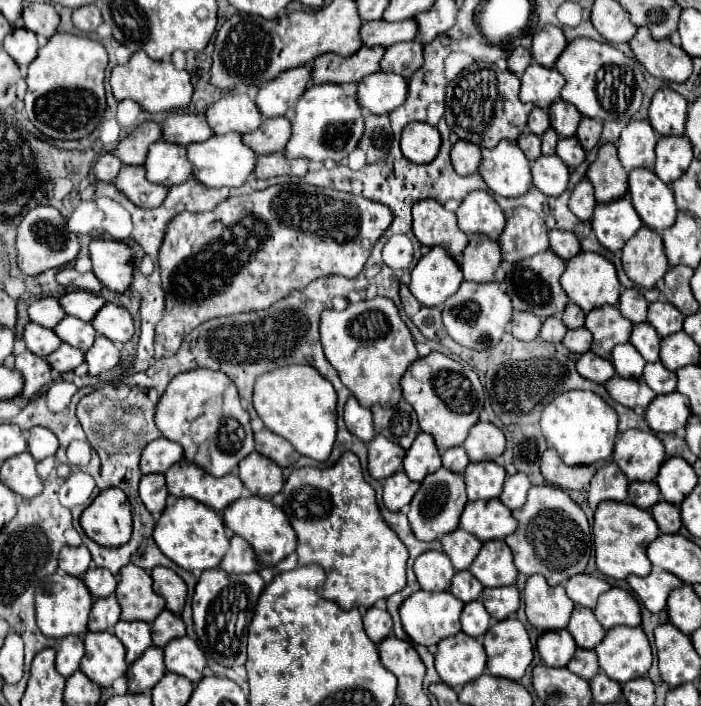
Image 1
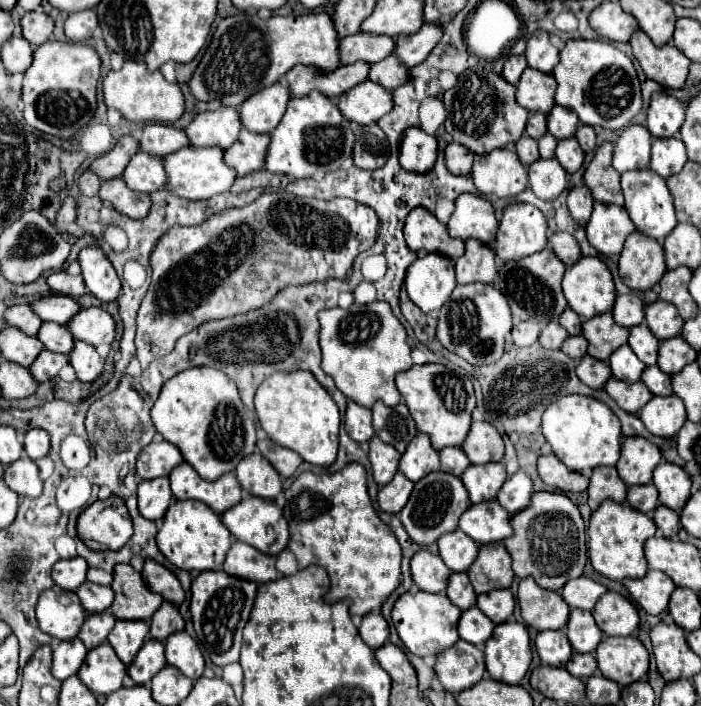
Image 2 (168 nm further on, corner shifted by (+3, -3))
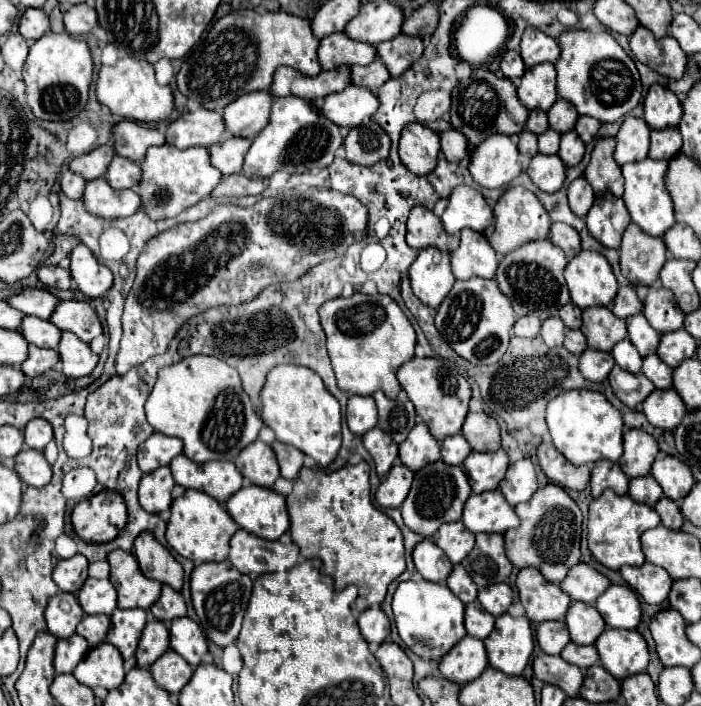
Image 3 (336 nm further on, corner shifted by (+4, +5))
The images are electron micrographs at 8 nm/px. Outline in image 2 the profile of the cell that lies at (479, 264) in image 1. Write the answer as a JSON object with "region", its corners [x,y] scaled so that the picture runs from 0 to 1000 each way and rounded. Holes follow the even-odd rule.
{"region":[[[680,339],[663,341],[663,358],[649,373],[652,401],[700,401],[709,390],[706,356]]]}

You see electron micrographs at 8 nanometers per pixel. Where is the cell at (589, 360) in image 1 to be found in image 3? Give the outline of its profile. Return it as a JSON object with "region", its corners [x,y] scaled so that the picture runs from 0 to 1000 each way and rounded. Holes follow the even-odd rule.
{"region":[[[836,494],[827,503],[827,528],[839,537],[839,540],[862,540],[867,534],[867,528],[876,520],[876,508],[873,500],[862,500],[862,497],[850,497],[850,494]]]}

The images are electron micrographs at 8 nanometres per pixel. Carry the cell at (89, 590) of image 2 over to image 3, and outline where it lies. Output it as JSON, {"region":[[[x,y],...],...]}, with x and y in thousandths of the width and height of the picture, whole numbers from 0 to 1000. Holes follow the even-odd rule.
{"region":[[[123,820],[111,840],[111,851],[123,871],[157,871],[165,863],[165,834],[154,820]]]}

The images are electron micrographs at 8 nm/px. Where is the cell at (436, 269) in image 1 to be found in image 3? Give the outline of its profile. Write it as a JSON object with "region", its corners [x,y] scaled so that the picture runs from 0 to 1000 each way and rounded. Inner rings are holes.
{"region":[[[619,350],[599,356],[582,390],[593,421],[613,435],[625,435],[650,398],[642,384],[639,358],[625,356]]]}

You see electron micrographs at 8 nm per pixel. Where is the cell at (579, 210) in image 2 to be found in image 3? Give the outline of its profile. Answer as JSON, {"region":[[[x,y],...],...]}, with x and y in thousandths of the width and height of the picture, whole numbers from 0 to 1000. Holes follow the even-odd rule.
{"region":[[[833,251],[813,259],[813,265],[810,265],[810,288],[813,288],[813,296],[830,310],[842,299],[845,288],[847,288],[847,271],[845,271],[842,259]]]}

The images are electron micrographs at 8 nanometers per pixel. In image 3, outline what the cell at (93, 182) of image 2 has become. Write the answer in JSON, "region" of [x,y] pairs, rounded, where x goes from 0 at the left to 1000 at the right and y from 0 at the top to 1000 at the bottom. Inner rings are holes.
{"region":[[[91,242],[86,251],[86,271],[100,282],[114,282],[120,273],[123,256],[111,248],[103,248],[103,242]]]}

